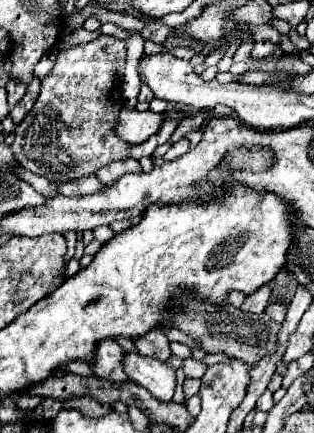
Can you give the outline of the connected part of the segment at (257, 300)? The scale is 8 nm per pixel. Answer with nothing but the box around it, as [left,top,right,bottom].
[241,285,271,313]

